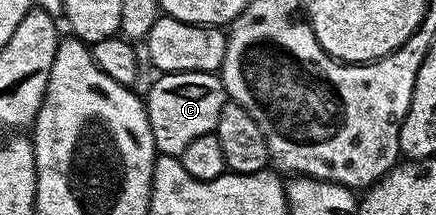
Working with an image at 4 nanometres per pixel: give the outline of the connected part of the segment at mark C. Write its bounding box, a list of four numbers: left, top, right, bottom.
[145,72,229,157]

